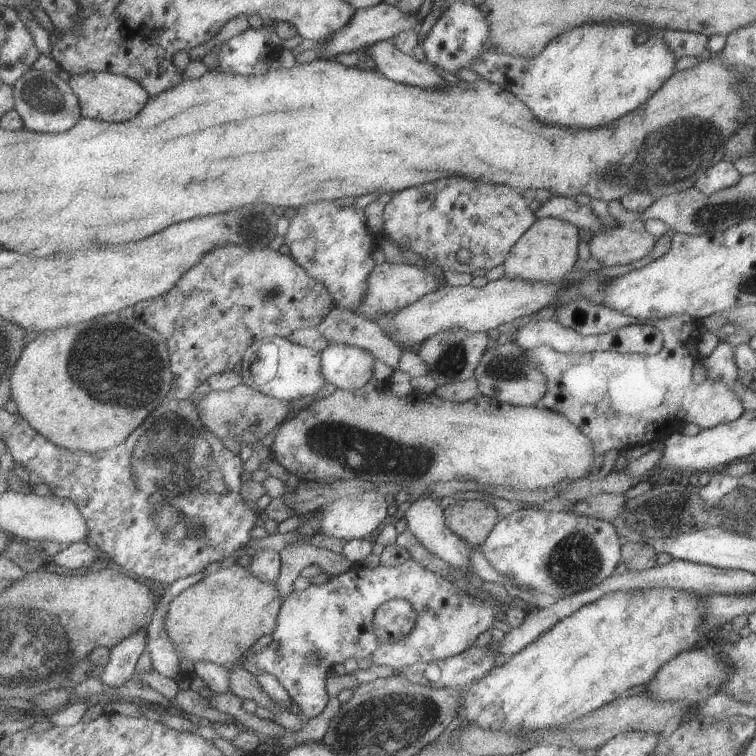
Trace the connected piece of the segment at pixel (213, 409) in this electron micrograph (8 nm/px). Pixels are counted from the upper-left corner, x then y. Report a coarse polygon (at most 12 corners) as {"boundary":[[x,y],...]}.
{"boundary":[[248,385],[211,391],[196,405],[203,425],[242,443],[291,414]]}

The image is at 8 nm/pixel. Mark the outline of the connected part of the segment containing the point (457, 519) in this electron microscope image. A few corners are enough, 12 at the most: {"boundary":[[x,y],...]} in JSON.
{"boundary":[[487,501],[446,504],[450,529],[479,548],[499,523]]}

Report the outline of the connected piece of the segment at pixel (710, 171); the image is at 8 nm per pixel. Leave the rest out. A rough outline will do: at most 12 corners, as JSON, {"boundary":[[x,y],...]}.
{"boundary":[[730,162],[705,169],[692,189],[705,195],[734,186],[740,175]]}

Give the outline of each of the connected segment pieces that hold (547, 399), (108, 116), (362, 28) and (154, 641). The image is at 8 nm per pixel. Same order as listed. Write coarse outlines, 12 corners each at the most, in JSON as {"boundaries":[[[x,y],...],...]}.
{"boundaries":[[[687,314],[643,321],[655,355],[523,350],[546,376],[540,408],[604,453],[711,429],[744,409],[695,384]],[[82,72],[69,81],[83,117],[127,122],[151,98],[125,75]],[[381,3],[319,42],[319,59],[418,29],[419,14]],[[203,572],[166,590],[148,627],[148,652],[160,674],[182,674],[180,655],[167,633],[171,602],[204,580]]]}

